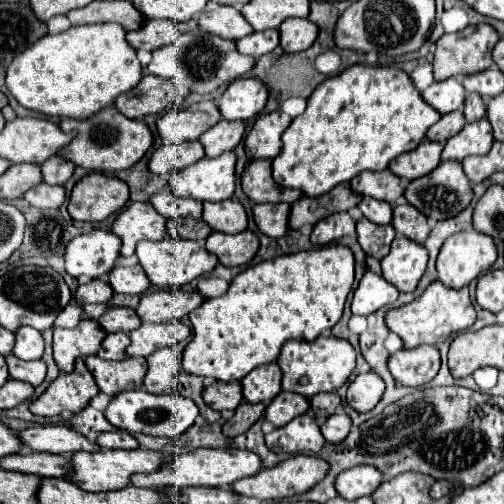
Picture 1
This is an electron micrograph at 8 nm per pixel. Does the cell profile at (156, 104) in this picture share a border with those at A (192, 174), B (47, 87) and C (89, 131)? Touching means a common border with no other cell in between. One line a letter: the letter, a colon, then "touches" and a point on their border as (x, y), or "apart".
A: apart
B: touches (129, 89)
C: touches (127, 116)

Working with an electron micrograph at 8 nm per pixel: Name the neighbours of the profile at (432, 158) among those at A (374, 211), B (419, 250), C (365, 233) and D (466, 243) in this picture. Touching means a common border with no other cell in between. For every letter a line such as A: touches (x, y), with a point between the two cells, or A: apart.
A: apart
B: apart
C: apart
D: apart

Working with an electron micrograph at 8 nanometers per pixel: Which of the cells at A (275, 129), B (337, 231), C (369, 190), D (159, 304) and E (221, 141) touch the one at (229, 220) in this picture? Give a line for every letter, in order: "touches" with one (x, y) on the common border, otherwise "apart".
A: apart
B: apart
C: apart
D: apart
E: apart

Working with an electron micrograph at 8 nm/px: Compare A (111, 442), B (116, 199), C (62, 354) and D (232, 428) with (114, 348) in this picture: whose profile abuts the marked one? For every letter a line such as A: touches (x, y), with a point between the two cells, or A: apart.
A: apart
B: apart
C: touches (101, 343)
D: apart

